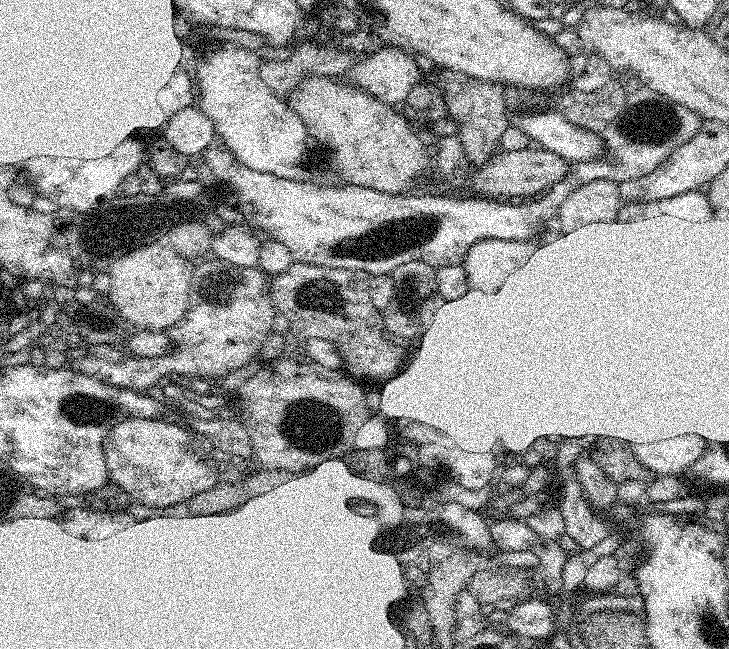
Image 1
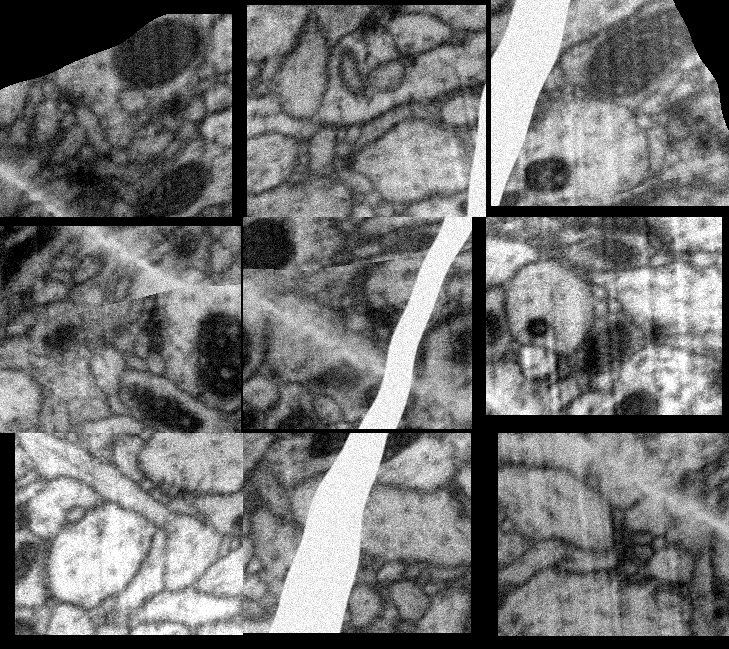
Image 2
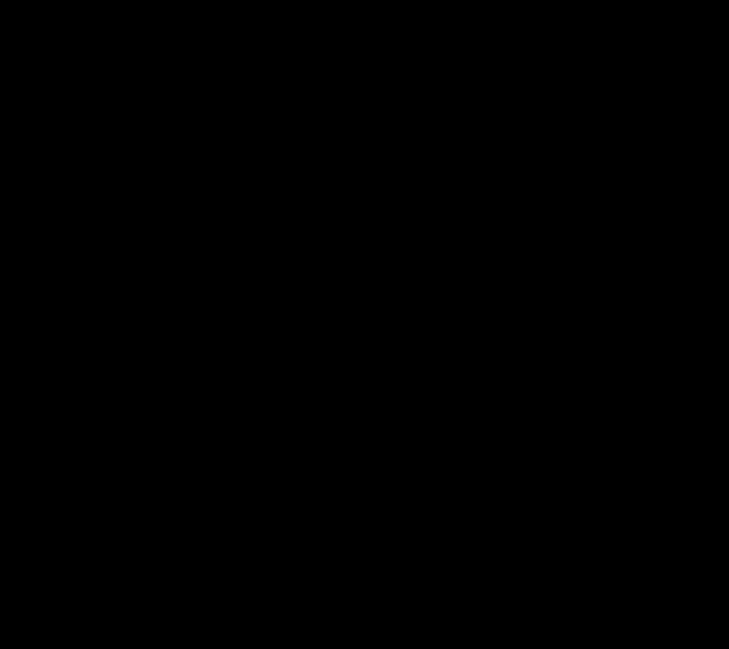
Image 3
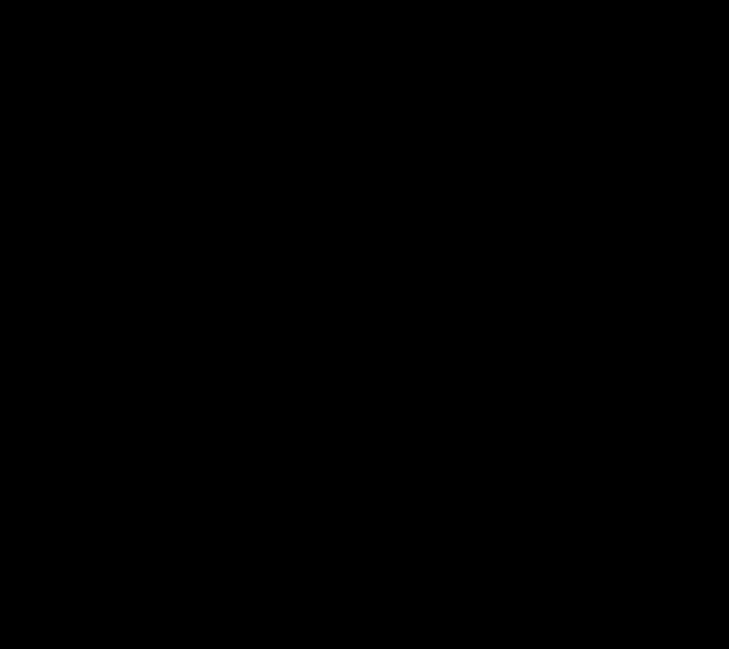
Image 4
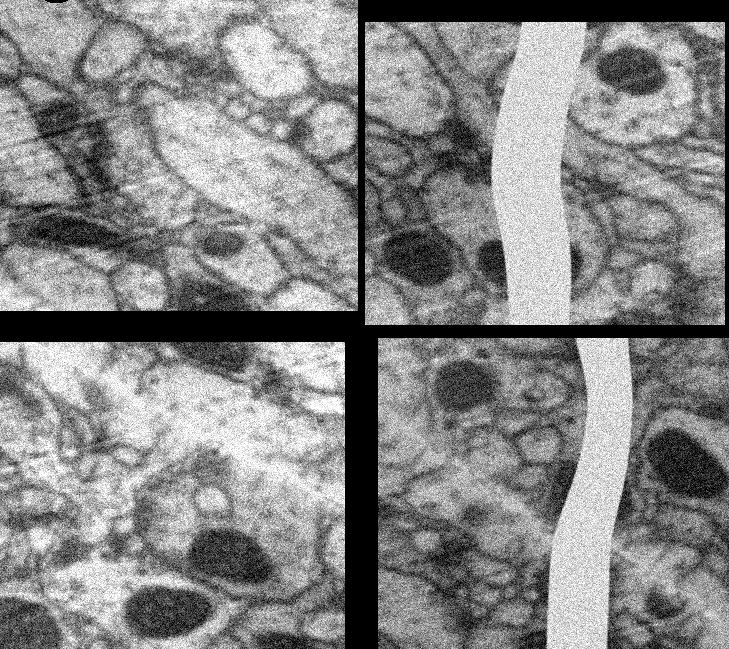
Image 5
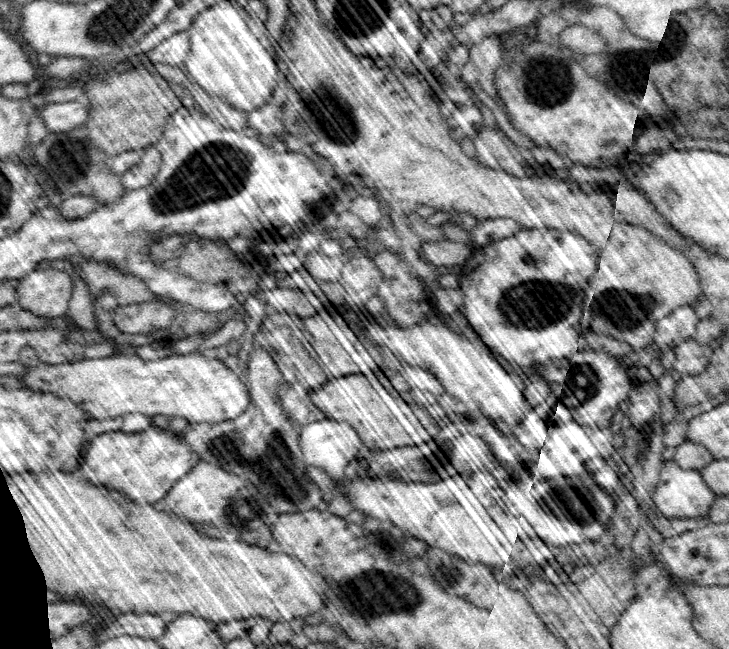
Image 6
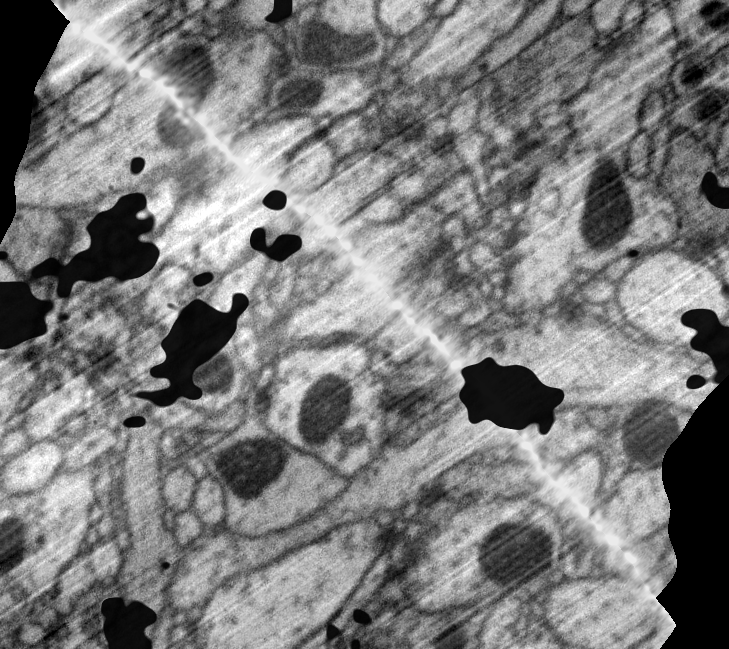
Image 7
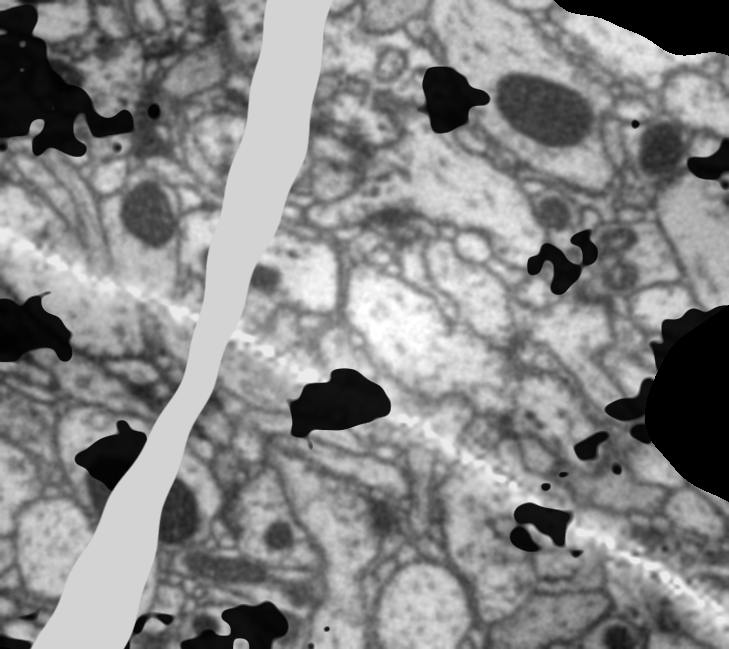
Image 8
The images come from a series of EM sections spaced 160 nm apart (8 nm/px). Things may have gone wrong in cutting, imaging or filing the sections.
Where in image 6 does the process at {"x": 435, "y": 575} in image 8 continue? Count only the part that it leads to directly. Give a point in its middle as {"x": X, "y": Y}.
{"x": 231, "y": 56}

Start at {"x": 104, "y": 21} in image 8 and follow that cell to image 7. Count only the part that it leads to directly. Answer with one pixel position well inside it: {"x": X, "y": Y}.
{"x": 90, "y": 446}

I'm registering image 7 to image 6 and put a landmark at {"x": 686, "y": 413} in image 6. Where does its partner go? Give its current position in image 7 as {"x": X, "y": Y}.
{"x": 131, "y": 453}

